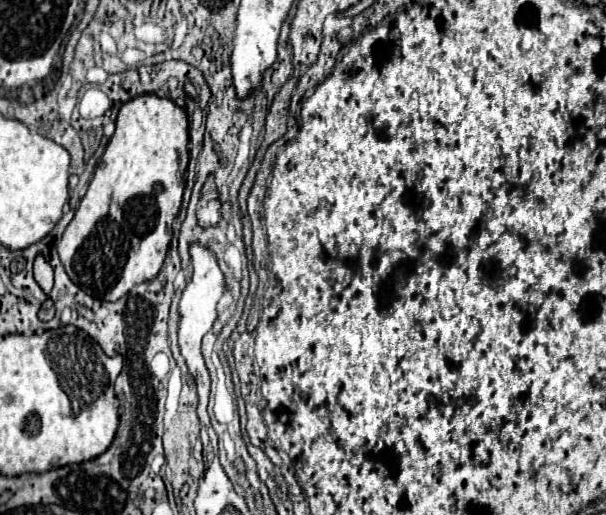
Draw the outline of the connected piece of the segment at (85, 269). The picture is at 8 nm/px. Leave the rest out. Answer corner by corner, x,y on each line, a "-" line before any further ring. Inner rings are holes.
139,95
127,101
117,115
115,135
109,139
103,159
95,169
87,195
81,199
73,221
59,241
59,257
69,279
87,295
103,301
117,301
133,285
155,279
161,271
173,237
173,221
181,207
185,173
189,163
189,117
171,99

